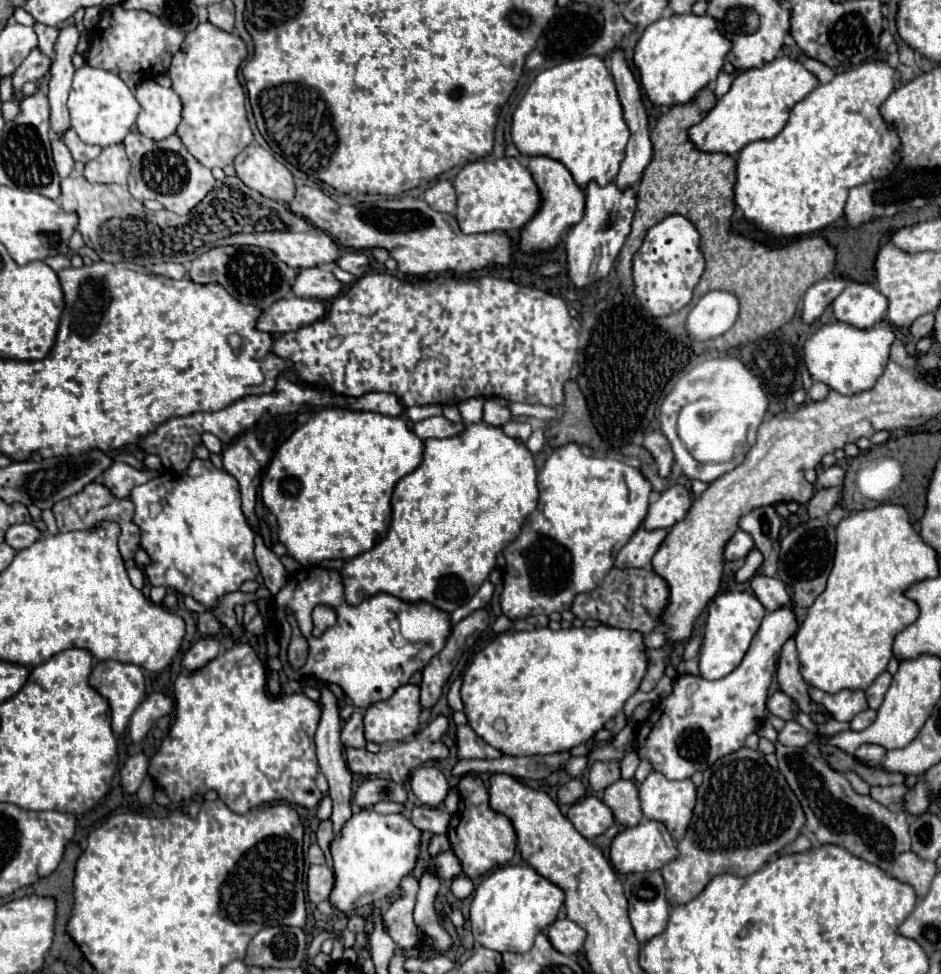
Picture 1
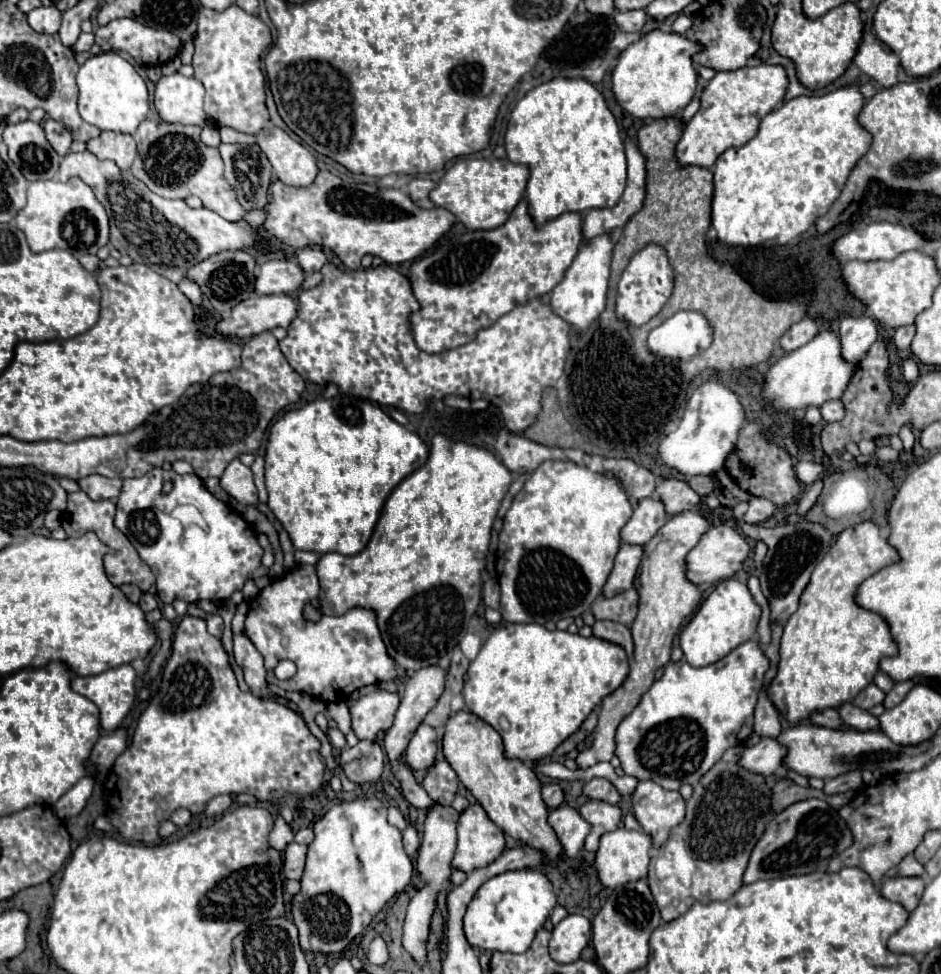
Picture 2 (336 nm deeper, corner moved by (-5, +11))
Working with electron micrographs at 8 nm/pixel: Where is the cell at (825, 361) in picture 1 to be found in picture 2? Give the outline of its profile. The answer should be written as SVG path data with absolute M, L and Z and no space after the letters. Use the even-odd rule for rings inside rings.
M822 331L812 341L796 351L786 353L772 369L766 373L764 397L780 411L794 411L800 407L816 405L820 407L828 399L840 399L846 385L854 375L856 363L850 363L840 353L840 339L834 331Z

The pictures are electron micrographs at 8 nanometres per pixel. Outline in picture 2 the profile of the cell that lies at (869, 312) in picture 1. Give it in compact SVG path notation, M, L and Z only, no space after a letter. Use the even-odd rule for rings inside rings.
M844 315L840 319L838 335L842 343L842 357L846 361L858 363L864 357L866 349L878 339L878 325L868 315L860 315L860 317Z

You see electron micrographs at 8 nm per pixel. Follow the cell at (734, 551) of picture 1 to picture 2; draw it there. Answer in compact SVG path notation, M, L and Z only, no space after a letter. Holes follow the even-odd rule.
M712 525L702 535L702 539L698 541L698 545L686 555L688 577L696 585L718 583L722 579L730 579L742 567L742 563L748 557L748 553L750 553L750 547L748 547L746 539L732 525Z

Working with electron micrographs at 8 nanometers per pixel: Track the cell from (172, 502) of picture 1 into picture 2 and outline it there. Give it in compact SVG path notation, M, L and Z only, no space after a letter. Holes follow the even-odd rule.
M152 469L150 473L142 475L142 477L134 477L134 479L124 479L124 487L122 493L118 495L116 501L116 527L128 537L128 541L134 545L134 549L138 551L140 559L152 569L154 577L156 577L156 589L158 589L158 597L162 603L172 603L174 597L184 599L186 603L194 603L198 599L210 599L214 603L218 601L226 601L232 593L242 591L244 583L248 579L252 579L252 575L256 573L256 569L260 567L264 549L260 547L258 539L256 539L256 531L252 529L252 525L248 521L244 521L230 505L226 505L224 501L216 499L202 483L202 479L198 475L178 475L174 471L164 471L164 469ZM164 481L172 481L172 489L168 493L162 491ZM174 505L194 505L198 507L198 511L202 513L202 517L208 523L206 529L206 537L200 543L200 547L194 545L184 545L182 543L182 525L180 521L176 521L170 513L174 509Z

